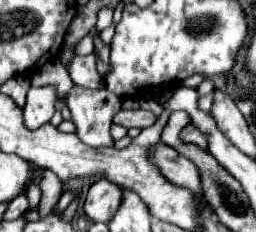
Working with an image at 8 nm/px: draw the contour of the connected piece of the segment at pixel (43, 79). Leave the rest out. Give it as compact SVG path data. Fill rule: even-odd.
M49 61L45 63L41 69L35 71L35 75L31 77L31 85L33 87L43 87L43 85L51 85L57 87L57 103L65 105L65 95L69 93L74 85L69 73L63 65L55 65L57 61Z

